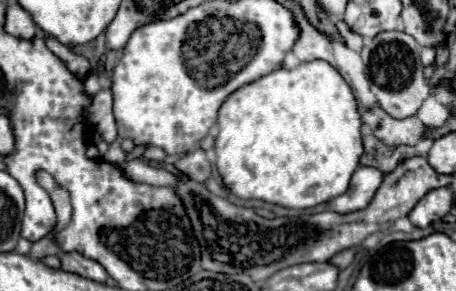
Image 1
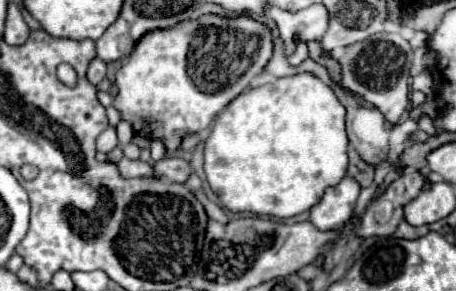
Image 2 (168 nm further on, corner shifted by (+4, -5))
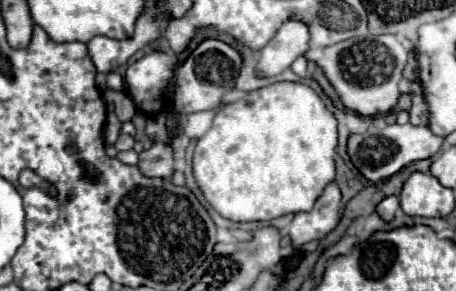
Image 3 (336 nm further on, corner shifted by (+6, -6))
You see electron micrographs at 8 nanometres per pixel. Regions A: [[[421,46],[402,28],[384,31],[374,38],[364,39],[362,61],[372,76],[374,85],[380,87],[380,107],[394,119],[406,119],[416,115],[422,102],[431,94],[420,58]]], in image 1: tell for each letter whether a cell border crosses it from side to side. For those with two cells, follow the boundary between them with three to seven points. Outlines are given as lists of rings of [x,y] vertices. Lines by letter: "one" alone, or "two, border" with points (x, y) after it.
A: one

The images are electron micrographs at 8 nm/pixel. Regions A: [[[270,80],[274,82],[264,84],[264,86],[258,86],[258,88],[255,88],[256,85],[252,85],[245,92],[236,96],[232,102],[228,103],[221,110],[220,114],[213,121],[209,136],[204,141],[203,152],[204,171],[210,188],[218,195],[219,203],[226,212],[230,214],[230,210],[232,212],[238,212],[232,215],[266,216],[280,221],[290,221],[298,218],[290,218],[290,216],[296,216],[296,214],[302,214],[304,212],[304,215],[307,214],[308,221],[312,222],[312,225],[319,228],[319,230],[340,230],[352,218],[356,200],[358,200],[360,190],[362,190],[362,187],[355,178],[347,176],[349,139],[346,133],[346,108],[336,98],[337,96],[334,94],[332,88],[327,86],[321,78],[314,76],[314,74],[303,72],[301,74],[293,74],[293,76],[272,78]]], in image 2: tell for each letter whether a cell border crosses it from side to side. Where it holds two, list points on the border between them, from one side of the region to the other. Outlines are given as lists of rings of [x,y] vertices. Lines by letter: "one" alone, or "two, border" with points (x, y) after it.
A: two, border (346, 176), (336, 185), (329, 186), (307, 214)

